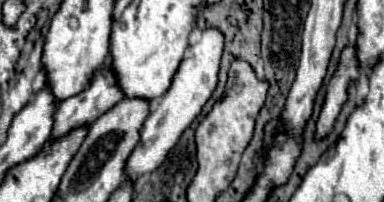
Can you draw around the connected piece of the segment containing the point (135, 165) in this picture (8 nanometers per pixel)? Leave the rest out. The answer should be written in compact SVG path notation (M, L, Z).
M205 29L201 33L199 43L195 43L191 47L191 57L181 61L169 91L151 107L151 113L147 115L147 119L143 123L141 139L125 163L125 181L135 183L141 175L153 173L165 161L167 153L175 147L181 133L201 113L203 105L215 91L221 55L223 55L223 35L219 35L219 31L215 31L215 29Z

